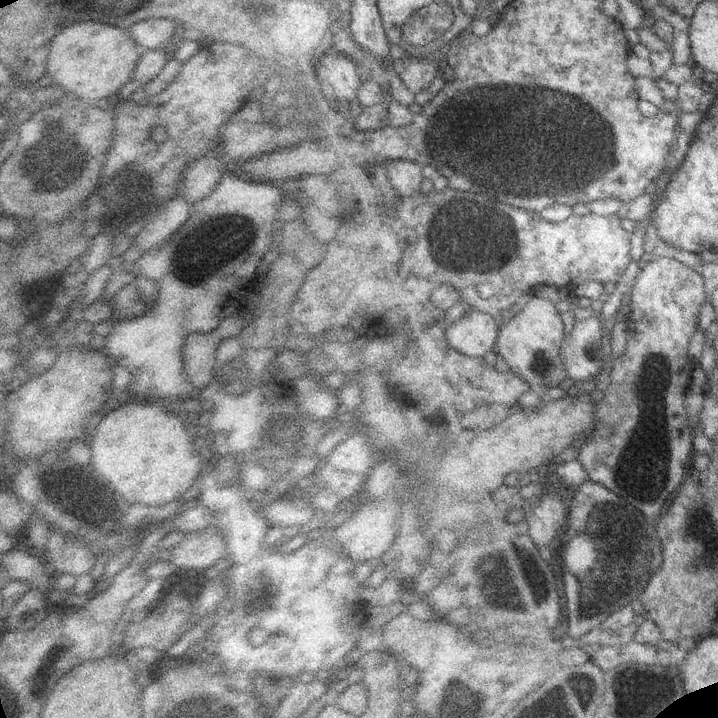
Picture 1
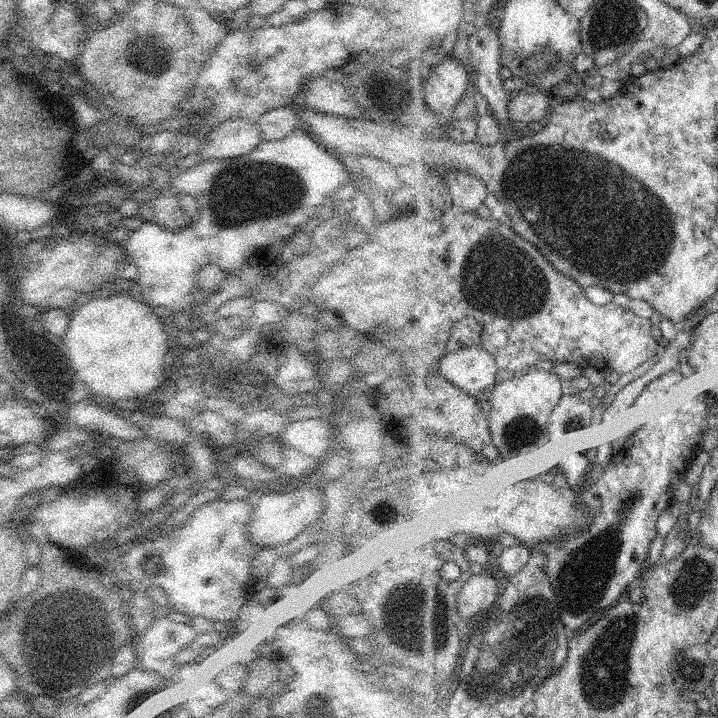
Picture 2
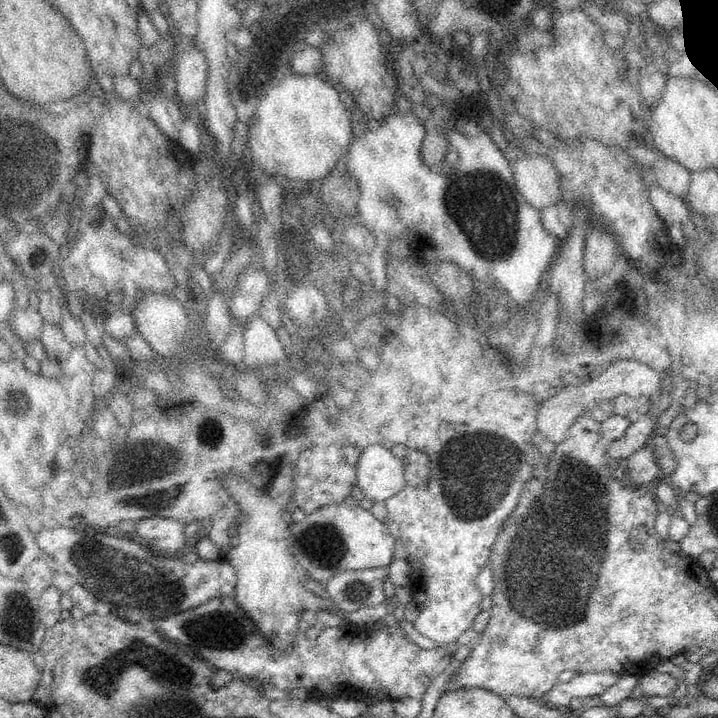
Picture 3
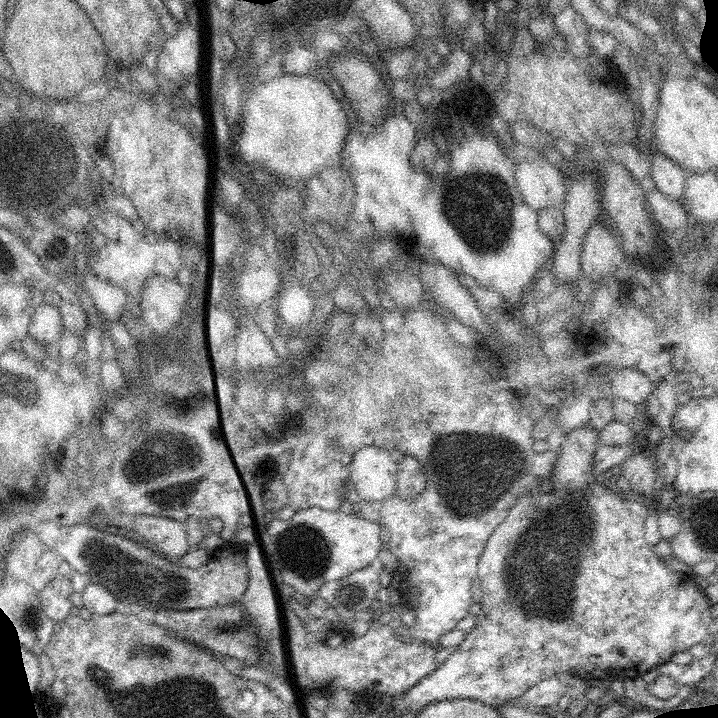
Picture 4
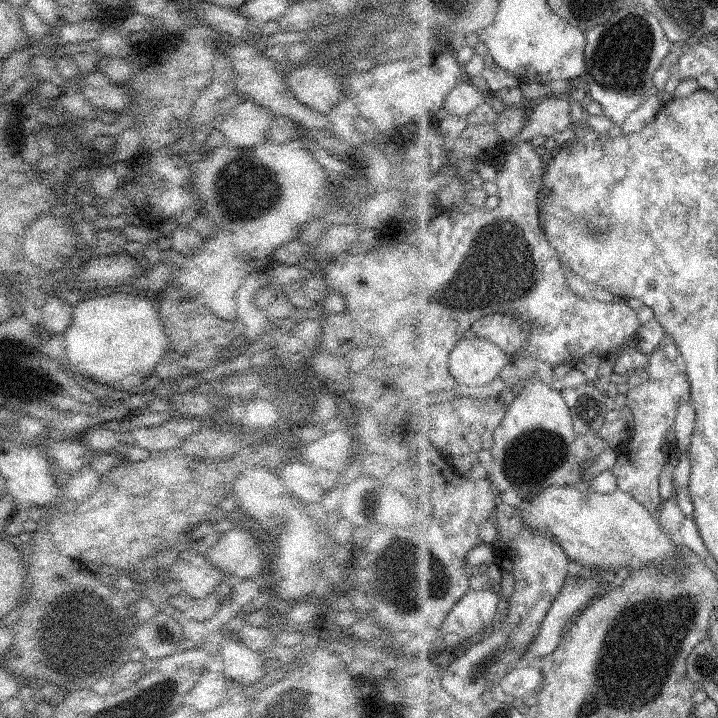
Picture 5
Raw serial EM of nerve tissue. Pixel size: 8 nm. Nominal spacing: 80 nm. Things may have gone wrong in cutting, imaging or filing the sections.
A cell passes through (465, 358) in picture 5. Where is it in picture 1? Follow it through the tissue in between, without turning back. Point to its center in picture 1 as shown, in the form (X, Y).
(475, 334)

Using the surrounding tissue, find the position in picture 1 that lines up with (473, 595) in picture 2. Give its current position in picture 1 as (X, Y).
(546, 527)

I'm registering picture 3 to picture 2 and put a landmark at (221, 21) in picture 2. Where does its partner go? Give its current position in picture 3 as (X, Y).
(640, 139)

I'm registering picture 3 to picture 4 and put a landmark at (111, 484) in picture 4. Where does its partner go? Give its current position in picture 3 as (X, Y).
(103, 487)

